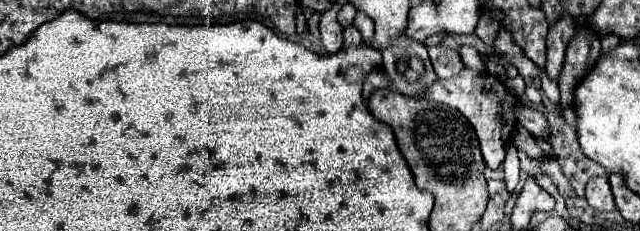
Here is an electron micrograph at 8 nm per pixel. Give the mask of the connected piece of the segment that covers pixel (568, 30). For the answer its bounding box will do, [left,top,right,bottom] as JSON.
[546,16,576,78]

